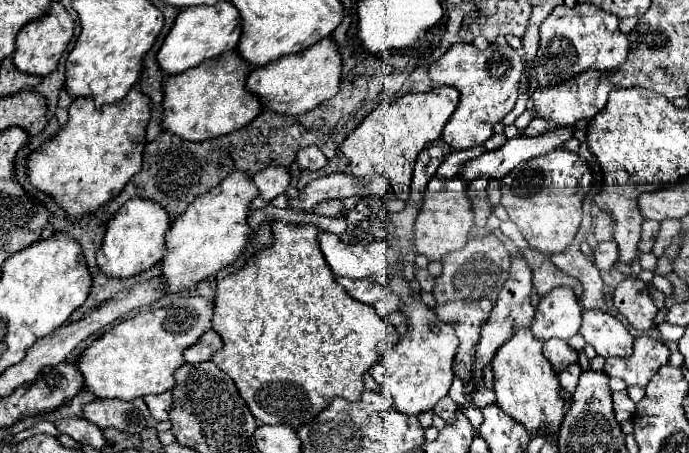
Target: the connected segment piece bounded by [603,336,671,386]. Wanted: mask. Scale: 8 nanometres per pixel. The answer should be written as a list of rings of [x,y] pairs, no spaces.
[[[641,336],[635,338],[633,354],[629,358],[607,358],[603,370],[609,376],[625,380],[627,386],[645,386],[647,380],[651,380],[655,374],[655,368],[667,364],[669,354],[671,352],[663,342],[651,336]]]

